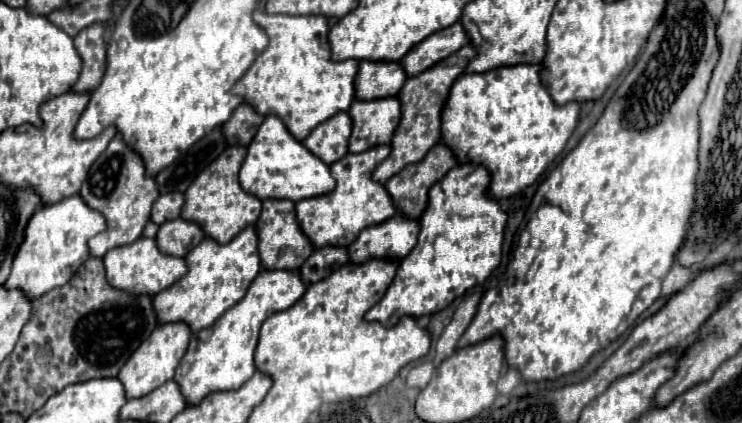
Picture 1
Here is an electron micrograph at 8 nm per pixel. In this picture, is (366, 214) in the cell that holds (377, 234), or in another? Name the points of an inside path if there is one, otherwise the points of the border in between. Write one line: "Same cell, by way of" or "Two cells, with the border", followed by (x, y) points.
Two cells, with the border (347, 248), (365, 228), (383, 223), (385, 220), (391, 219), (397, 212)

